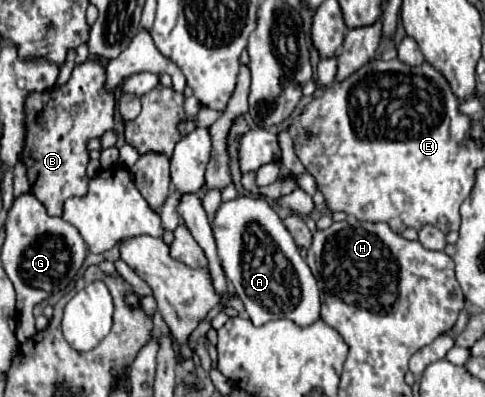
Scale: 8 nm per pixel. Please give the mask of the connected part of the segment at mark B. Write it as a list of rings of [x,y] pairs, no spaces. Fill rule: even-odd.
[[[87,60],[73,68],[71,80],[63,88],[51,88],[27,96],[27,142],[21,160],[27,166],[31,192],[47,206],[51,216],[61,216],[61,206],[69,196],[87,192],[87,140],[99,138],[113,128],[115,96],[103,94],[103,70],[99,60]]]

